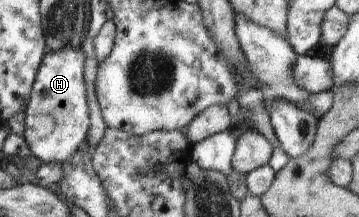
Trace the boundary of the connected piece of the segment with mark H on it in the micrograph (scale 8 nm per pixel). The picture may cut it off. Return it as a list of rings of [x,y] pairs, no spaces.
[[[64,47],[59,51],[45,54],[38,67],[26,107],[23,137],[31,154],[44,163],[58,162],[63,166],[68,159],[71,159],[78,147],[87,140],[90,115],[83,75],[86,57],[81,47]]]

